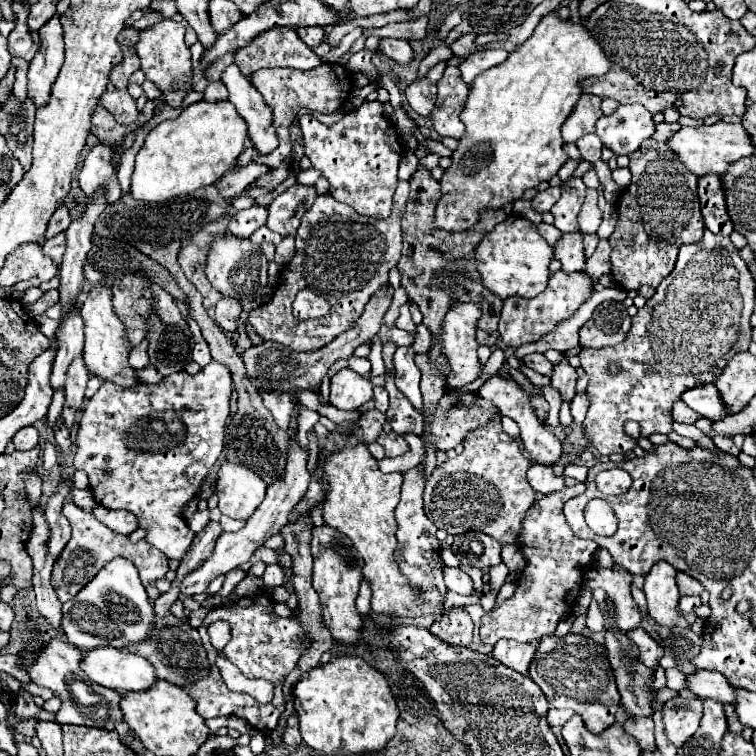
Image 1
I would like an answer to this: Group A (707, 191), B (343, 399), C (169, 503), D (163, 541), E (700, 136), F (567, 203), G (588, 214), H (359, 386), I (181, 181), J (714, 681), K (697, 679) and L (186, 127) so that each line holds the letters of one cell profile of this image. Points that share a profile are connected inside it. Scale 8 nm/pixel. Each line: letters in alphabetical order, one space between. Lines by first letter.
A
B H
C D
E
F
G
I L
J K

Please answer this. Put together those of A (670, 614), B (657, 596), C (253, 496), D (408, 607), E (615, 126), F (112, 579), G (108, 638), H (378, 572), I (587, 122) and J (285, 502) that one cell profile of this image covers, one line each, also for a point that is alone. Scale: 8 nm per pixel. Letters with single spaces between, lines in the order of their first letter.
A B
C
D H
E
F G
I
J

